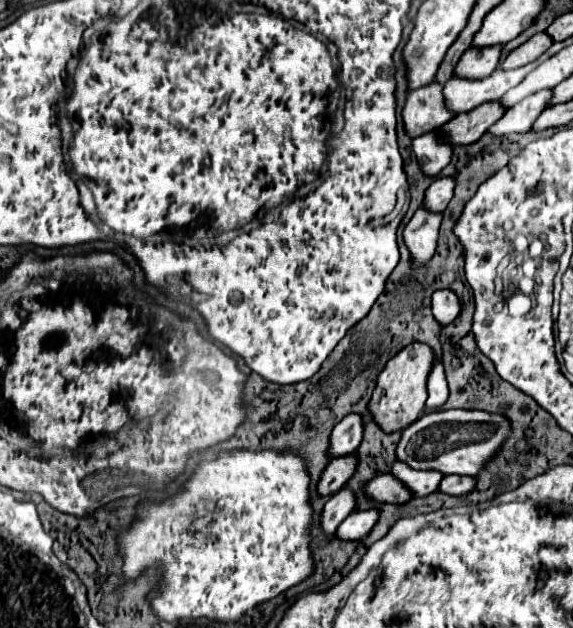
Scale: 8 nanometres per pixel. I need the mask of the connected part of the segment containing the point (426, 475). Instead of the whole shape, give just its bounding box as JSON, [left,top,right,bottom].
[390,462,442,498]

